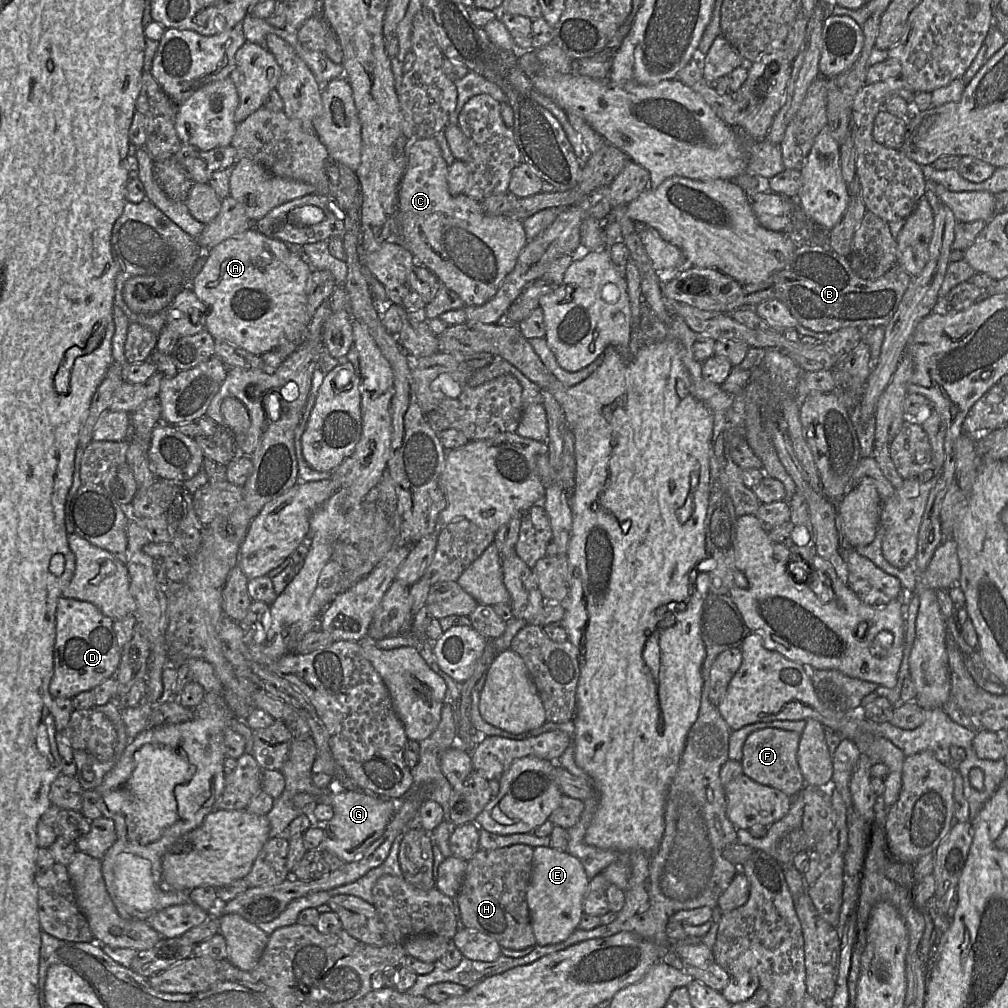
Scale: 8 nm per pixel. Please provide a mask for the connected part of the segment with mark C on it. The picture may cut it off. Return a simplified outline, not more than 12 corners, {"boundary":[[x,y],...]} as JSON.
{"boundary":[[436,139],[410,141],[400,244],[465,307],[496,294],[522,221],[452,195]]}

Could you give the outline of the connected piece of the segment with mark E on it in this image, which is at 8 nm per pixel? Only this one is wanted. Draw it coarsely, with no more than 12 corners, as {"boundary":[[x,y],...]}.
{"boundary":[[533,848],[526,898],[536,945],[578,929],[589,882],[578,858]]}

